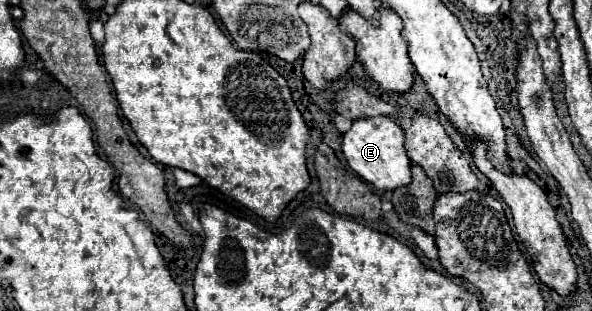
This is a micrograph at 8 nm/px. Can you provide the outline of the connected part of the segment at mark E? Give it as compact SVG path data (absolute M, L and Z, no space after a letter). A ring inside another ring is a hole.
M388 116L358 118L350 130L342 134L342 152L348 166L366 182L372 182L380 190L396 190L410 182L410 160L404 150L404 132Z

